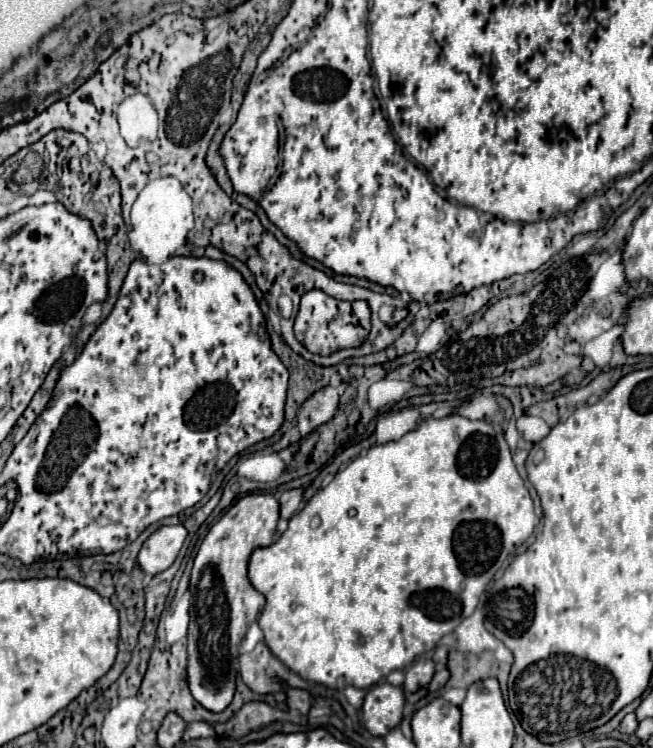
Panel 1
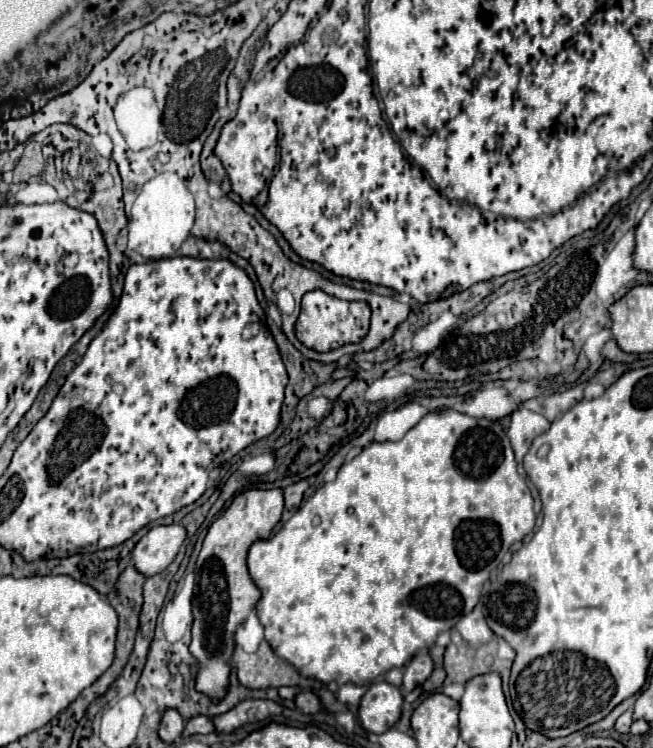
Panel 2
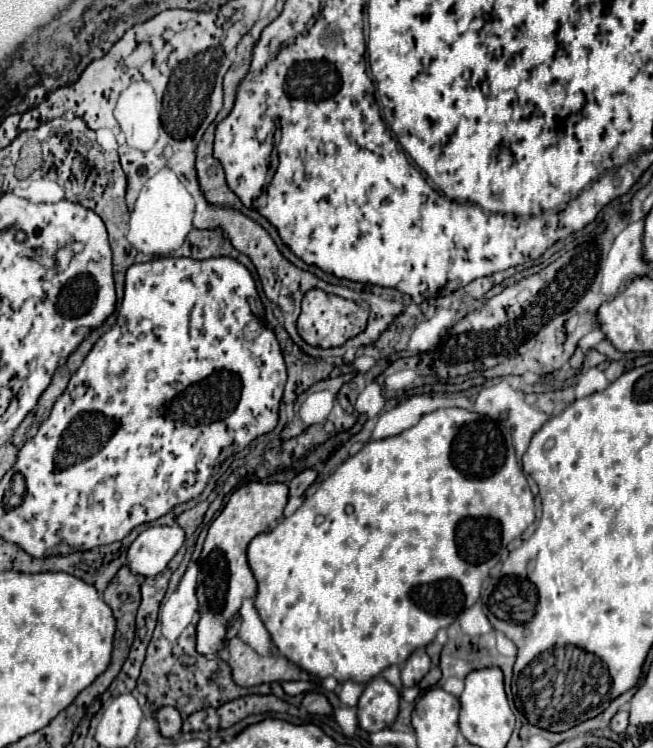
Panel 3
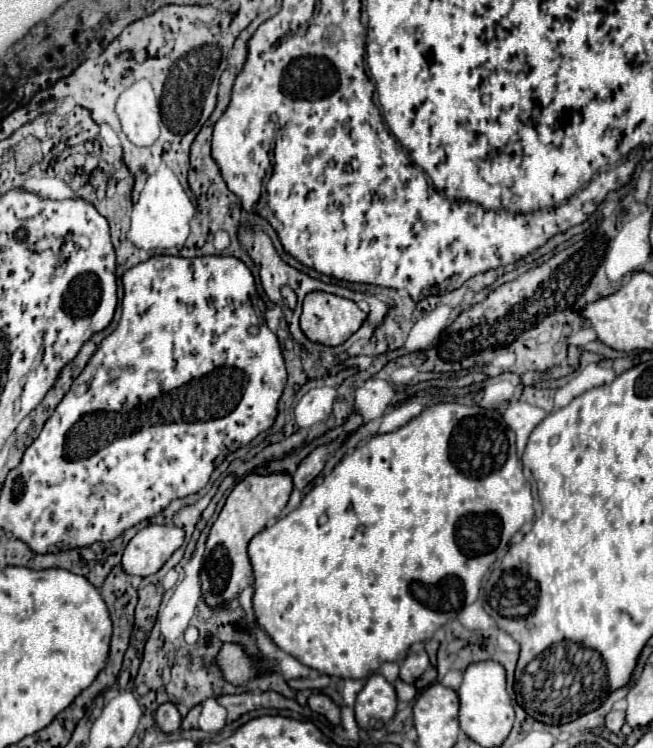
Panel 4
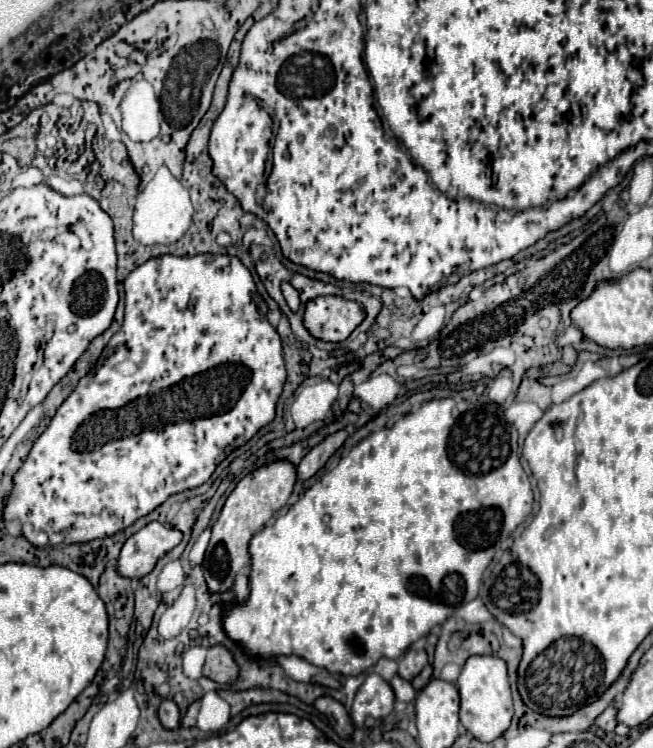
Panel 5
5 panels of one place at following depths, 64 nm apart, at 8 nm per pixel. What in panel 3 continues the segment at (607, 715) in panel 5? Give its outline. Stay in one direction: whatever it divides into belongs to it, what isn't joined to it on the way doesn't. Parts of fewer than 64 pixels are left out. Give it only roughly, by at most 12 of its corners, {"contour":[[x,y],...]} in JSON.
{"contour":[[628,710],[612,718],[610,728],[624,732],[628,728]]}

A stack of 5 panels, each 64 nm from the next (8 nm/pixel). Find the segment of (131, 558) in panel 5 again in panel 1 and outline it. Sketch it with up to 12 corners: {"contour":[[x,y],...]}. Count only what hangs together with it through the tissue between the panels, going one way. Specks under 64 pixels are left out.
{"contour":[[162,526],[138,554],[146,574],[158,574],[172,566],[186,528]]}

